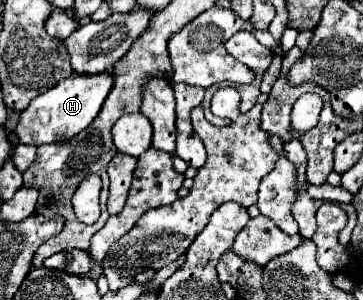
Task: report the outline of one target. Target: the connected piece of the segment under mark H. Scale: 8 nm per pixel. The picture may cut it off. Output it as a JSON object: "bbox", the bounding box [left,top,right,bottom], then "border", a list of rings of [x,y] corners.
{"bbox":[17,71,113,145],"border":[[[105,71],[99,75],[71,75],[51,87],[47,93],[35,97],[31,105],[21,113],[17,123],[17,137],[25,145],[43,145],[55,141],[67,141],[87,129],[91,121],[101,111],[103,101],[107,99],[113,87],[113,73]]]}

